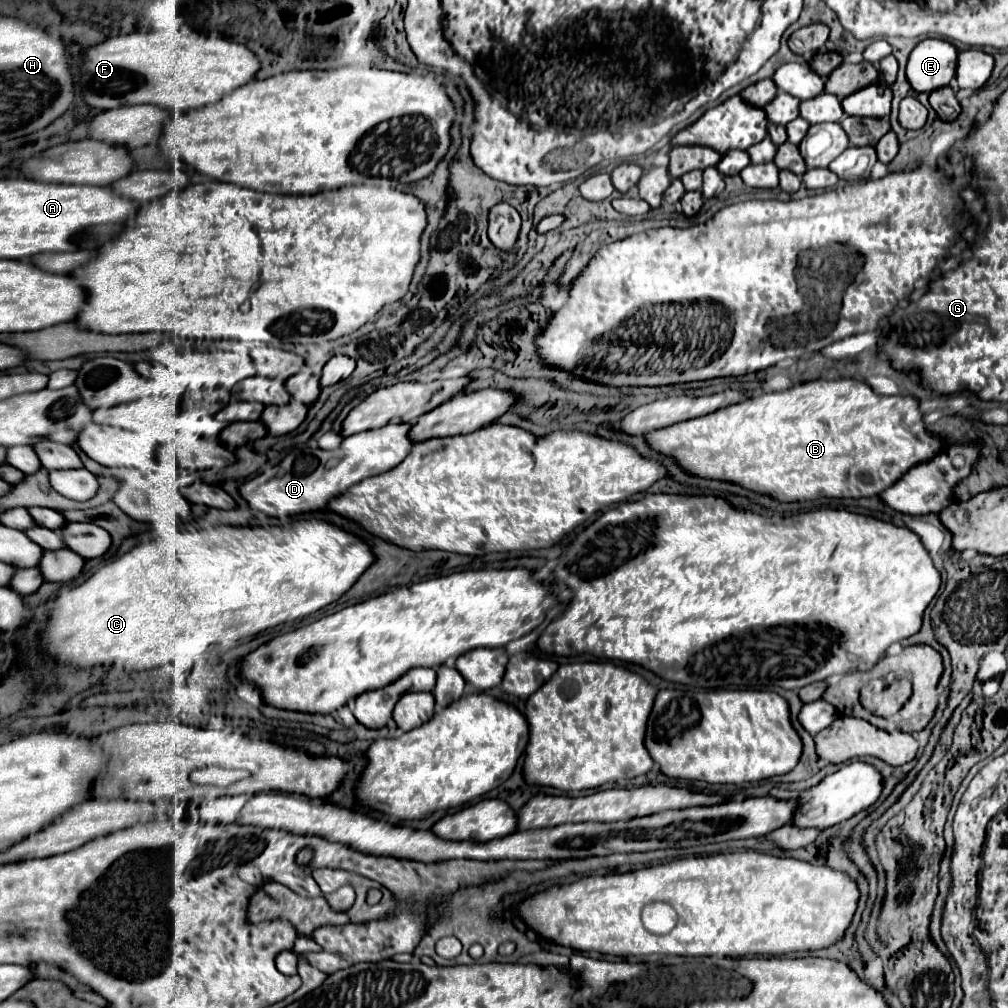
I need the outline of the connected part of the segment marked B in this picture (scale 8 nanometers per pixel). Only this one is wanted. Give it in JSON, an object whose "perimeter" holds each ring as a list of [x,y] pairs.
{"perimeter":[[[815,379],[787,391],[749,397],[705,417],[649,431],[645,433],[645,441],[653,451],[671,457],[689,475],[735,483],[781,503],[817,497],[859,499],[879,495],[919,461],[935,457],[941,449],[937,439],[925,431],[915,397],[881,397],[875,395],[865,381],[857,379]]]}

